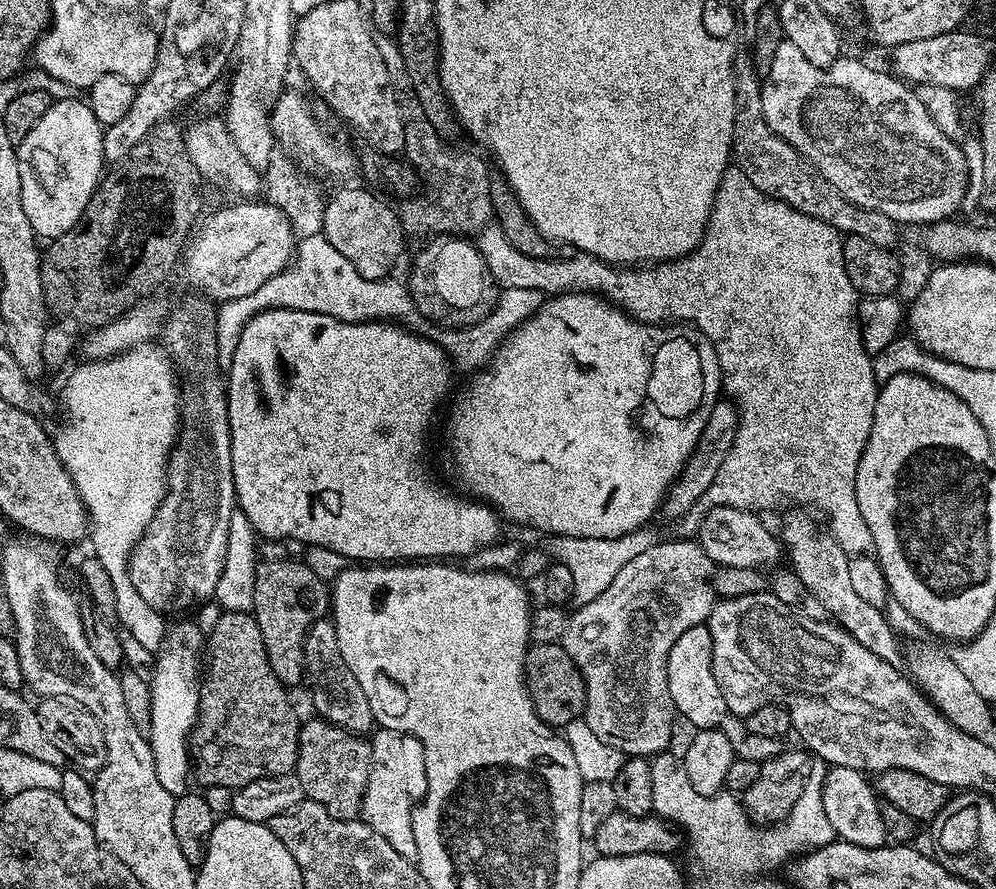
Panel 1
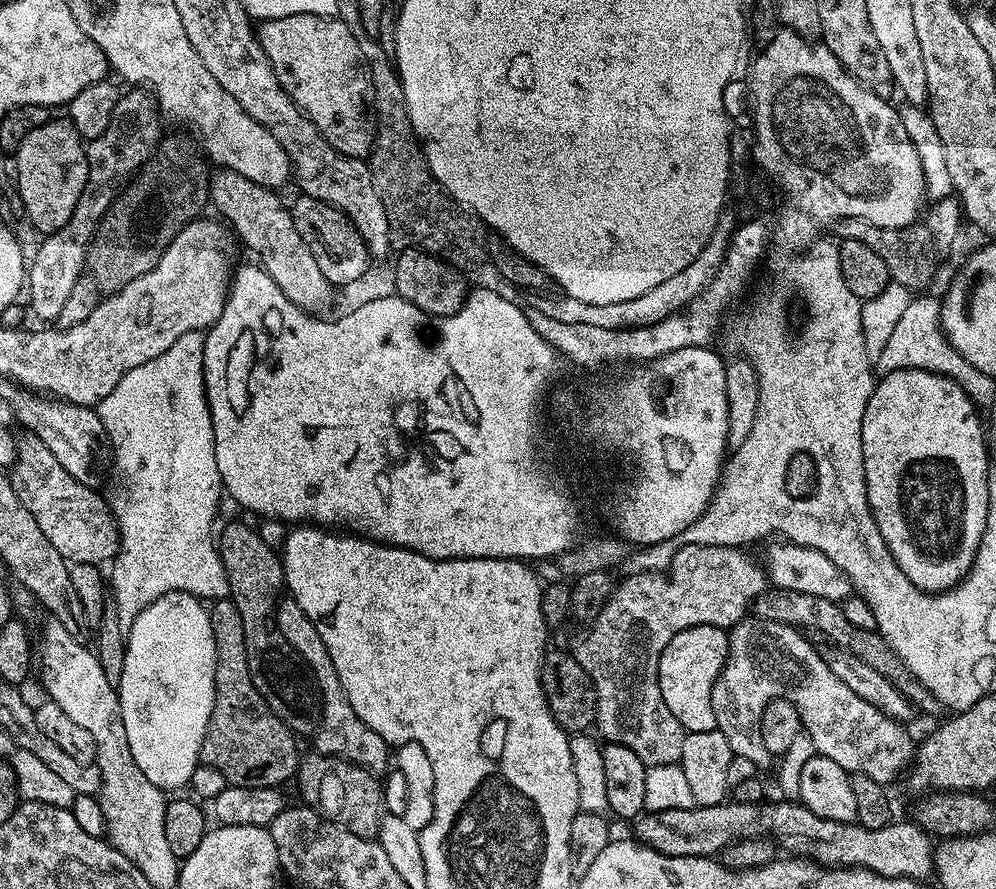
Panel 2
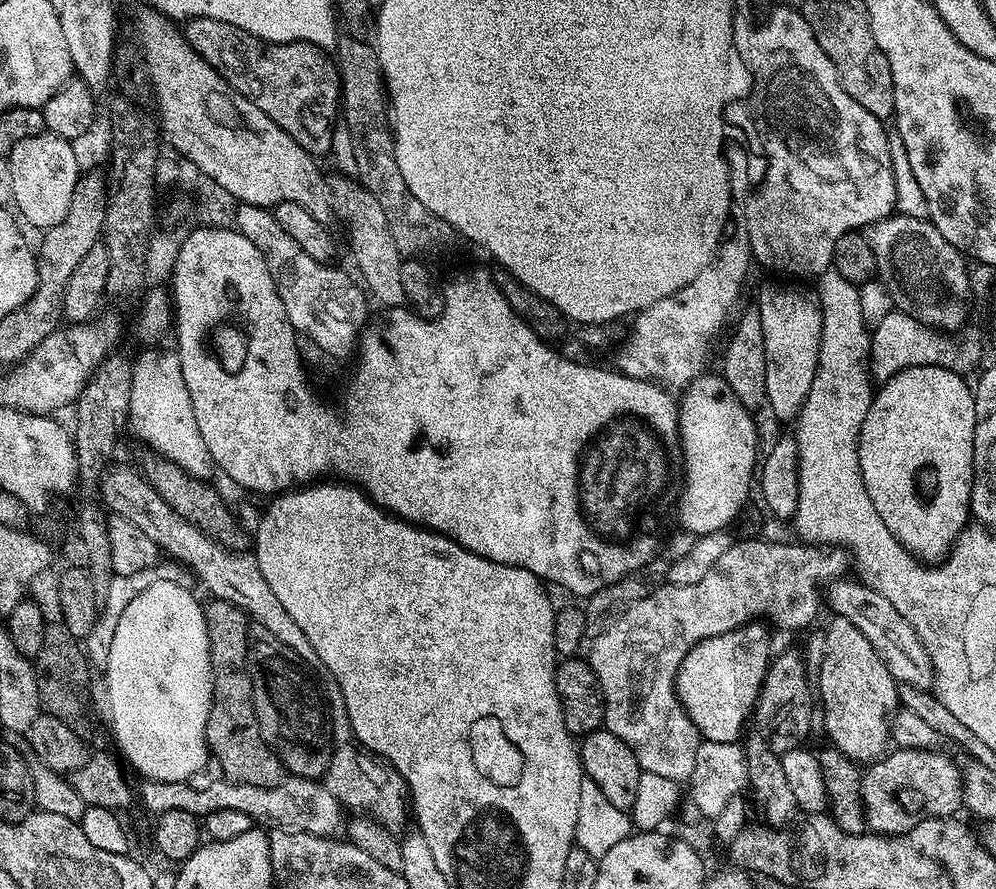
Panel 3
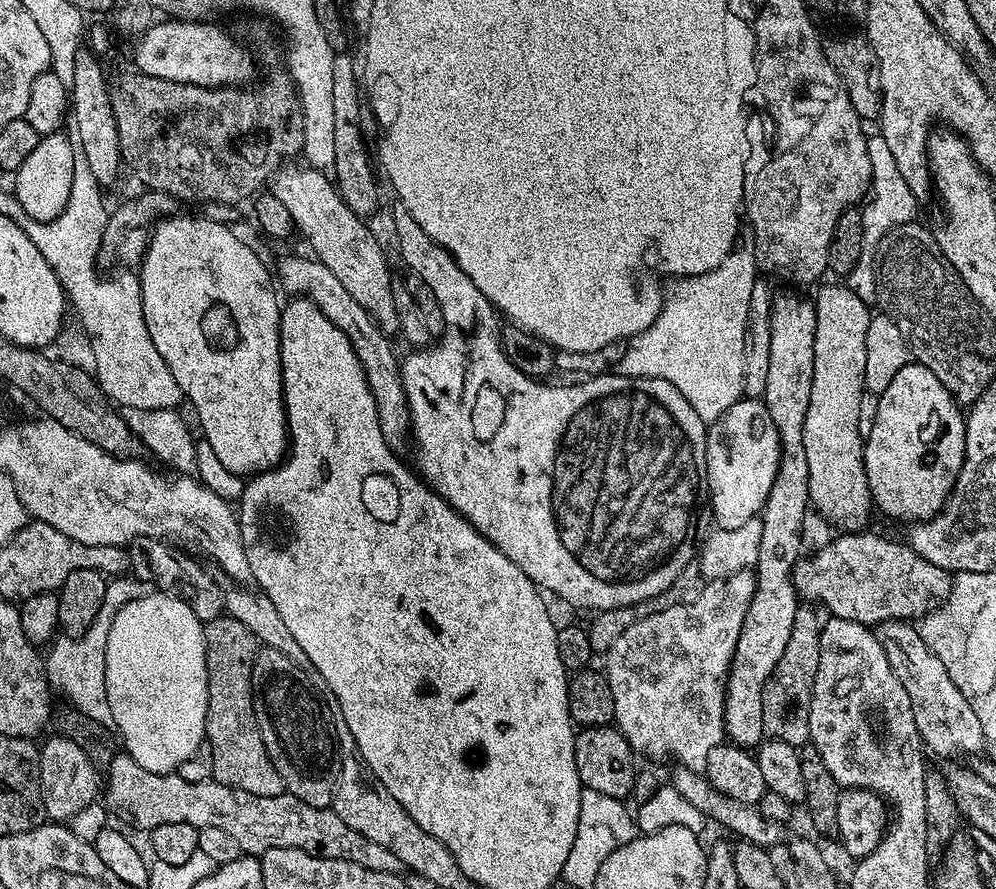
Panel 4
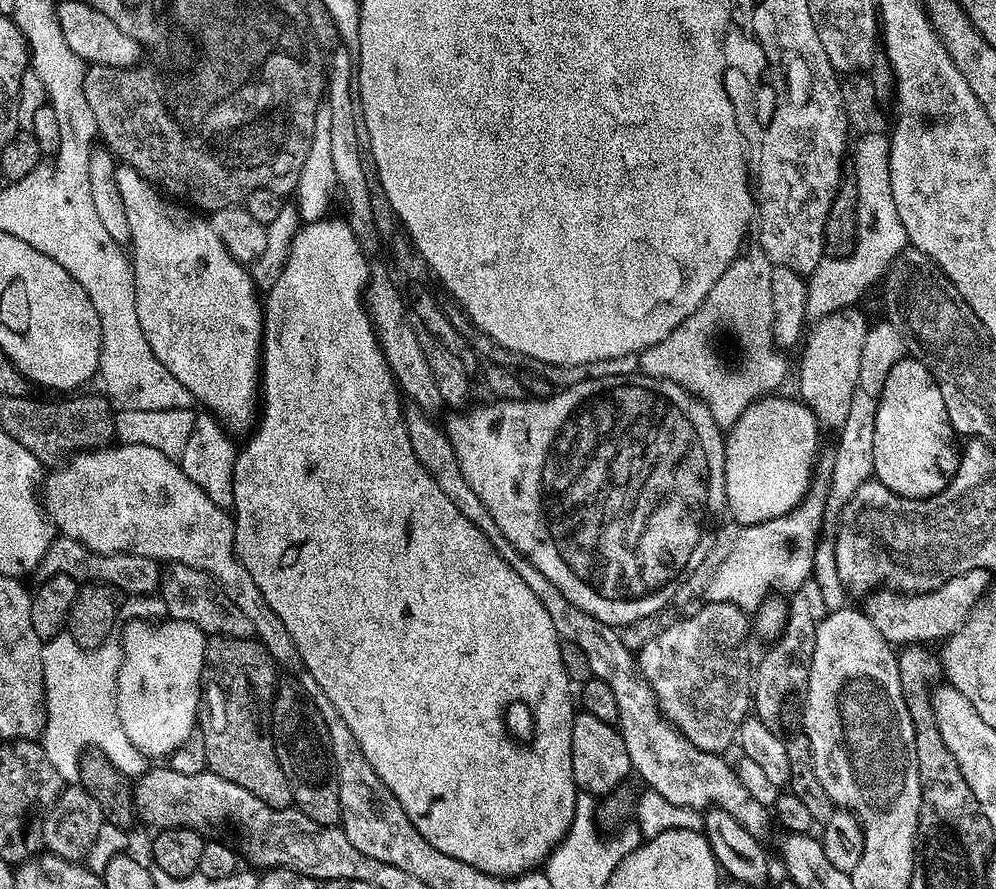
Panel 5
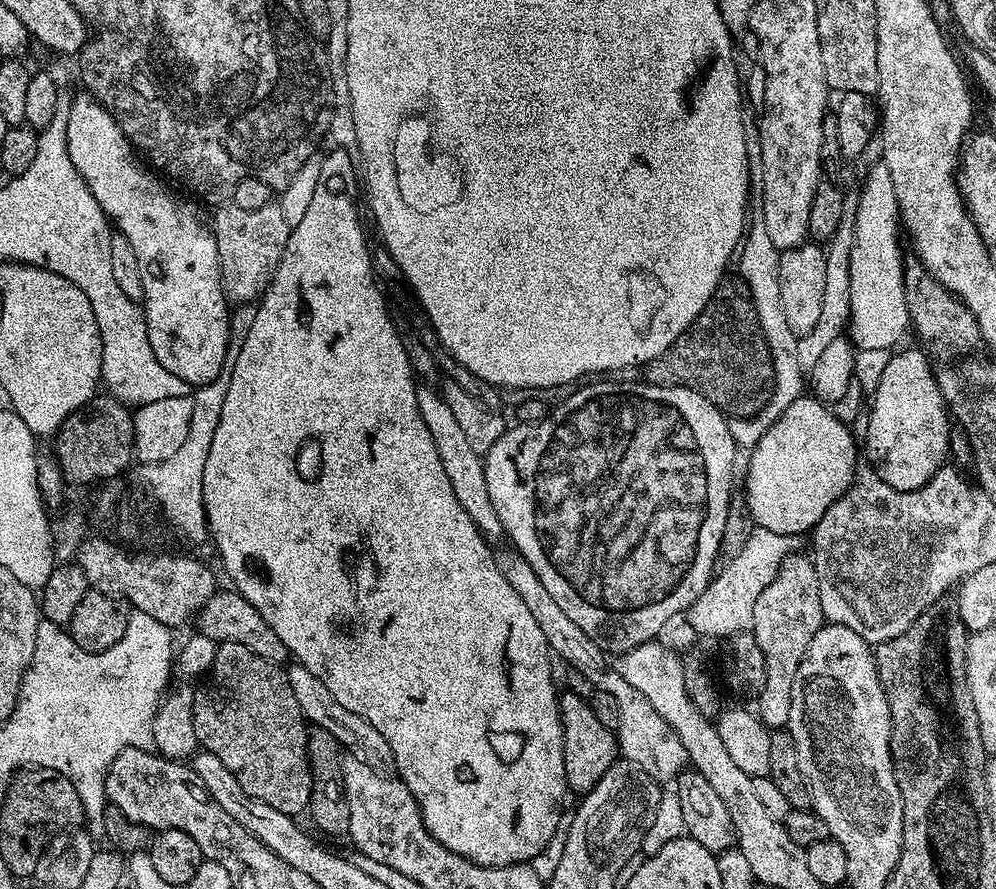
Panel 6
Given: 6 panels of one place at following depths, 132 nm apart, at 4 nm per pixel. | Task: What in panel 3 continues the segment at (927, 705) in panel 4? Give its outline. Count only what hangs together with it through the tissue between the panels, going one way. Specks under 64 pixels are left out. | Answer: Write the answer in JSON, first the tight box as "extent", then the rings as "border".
{"extent":[826,578,934,689],"border":[[[841,578],[832,581],[826,588],[826,604],[833,608],[836,616],[846,618],[846,622],[854,622],[862,634],[866,634],[866,642],[874,646],[878,658],[890,670],[890,674],[899,685],[931,689],[934,684],[934,670],[930,654],[926,654],[926,646],[918,638],[914,626],[894,610],[894,606],[876,588],[856,578]]]}

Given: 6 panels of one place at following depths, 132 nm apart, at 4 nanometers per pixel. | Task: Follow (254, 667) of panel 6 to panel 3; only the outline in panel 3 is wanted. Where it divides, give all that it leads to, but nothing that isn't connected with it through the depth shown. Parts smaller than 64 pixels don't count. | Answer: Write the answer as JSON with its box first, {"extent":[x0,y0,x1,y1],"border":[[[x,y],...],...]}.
{"extent":[203,600,286,786],"border":[[[228,600],[209,601],[203,609],[211,642],[213,692],[204,737],[208,739],[211,755],[222,762],[224,779],[246,786],[278,786],[286,778],[284,766],[276,751],[265,743],[253,708],[252,683],[248,678],[249,617]]]}

